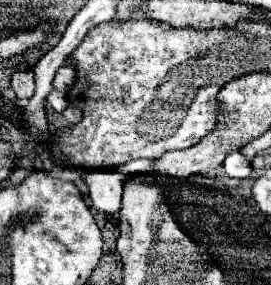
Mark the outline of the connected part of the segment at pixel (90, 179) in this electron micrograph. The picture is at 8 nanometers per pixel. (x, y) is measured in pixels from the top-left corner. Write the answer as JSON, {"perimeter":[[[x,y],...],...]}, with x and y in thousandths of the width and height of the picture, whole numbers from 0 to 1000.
{"perimeter":[[[509,558],[424,582],[410,596],[321,600],[306,632],[328,653],[328,695],[365,744],[417,751],[446,730],[446,674],[454,674],[454,618],[483,596],[509,607],[557,593],[572,561]]]}

